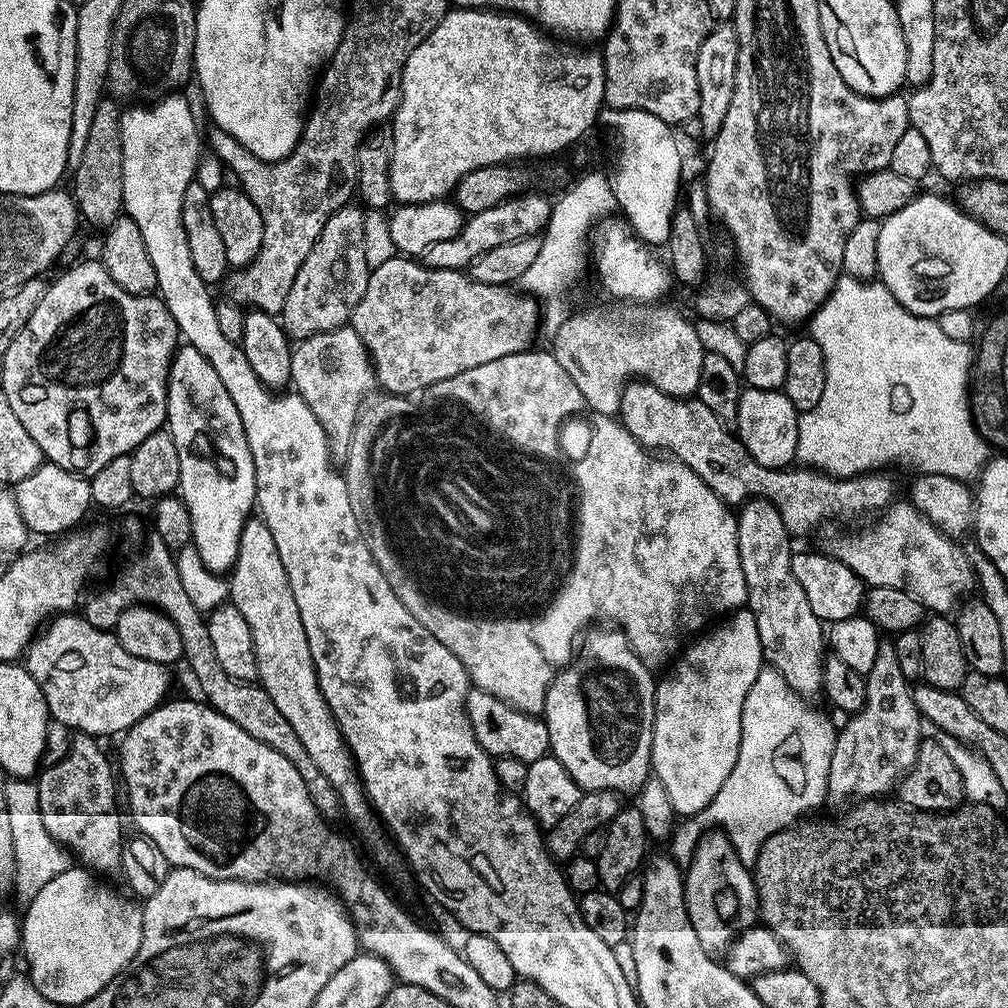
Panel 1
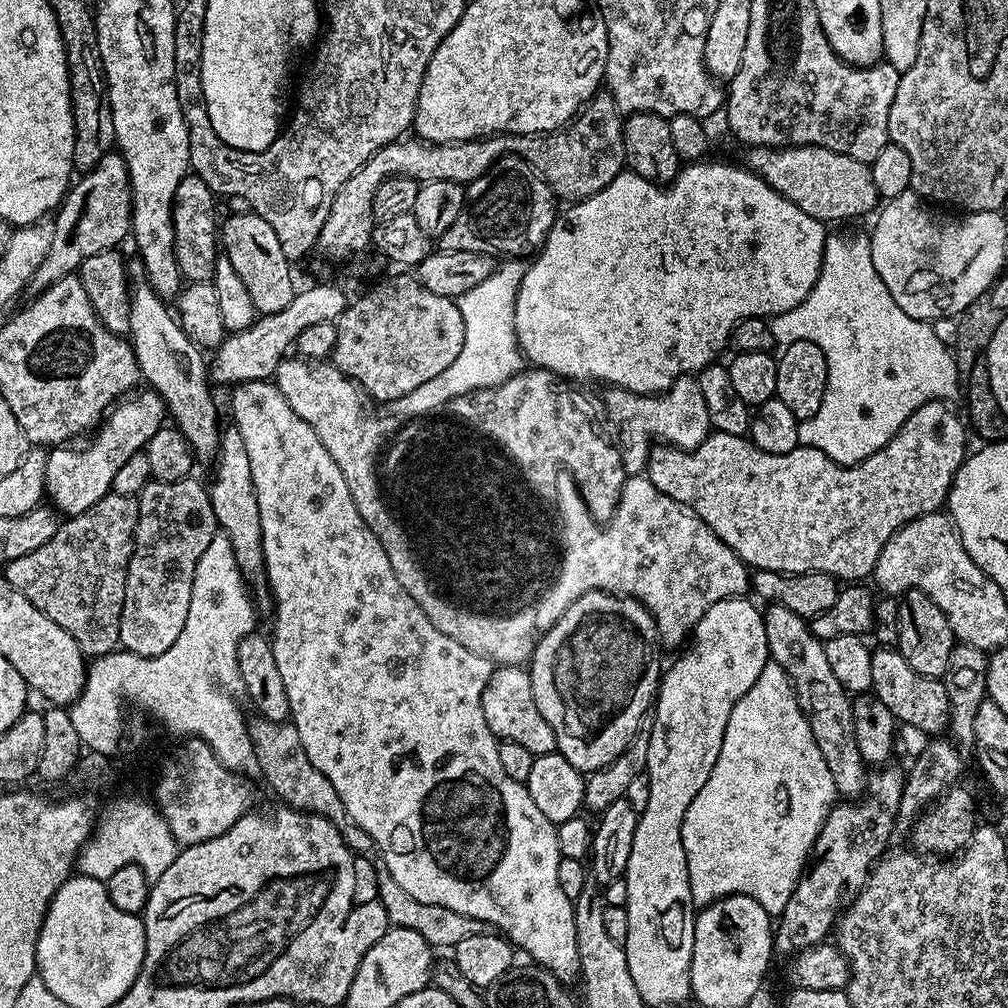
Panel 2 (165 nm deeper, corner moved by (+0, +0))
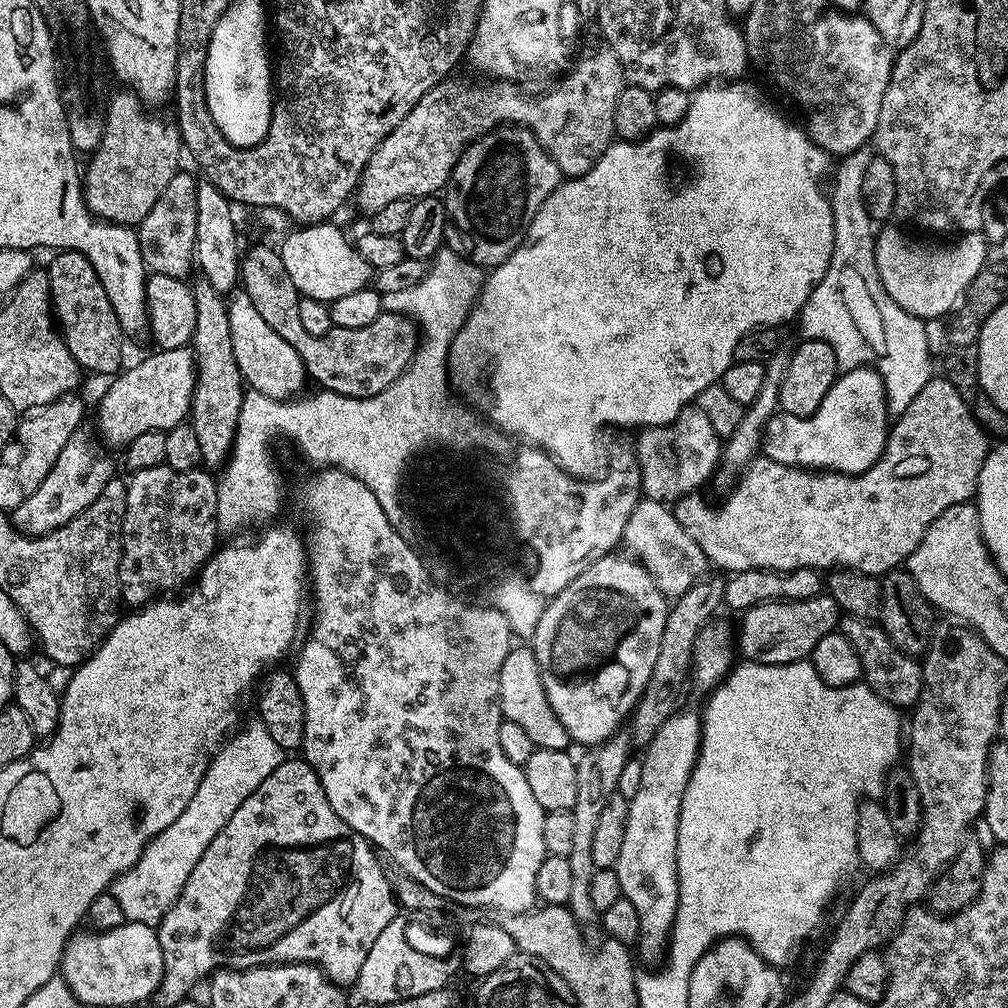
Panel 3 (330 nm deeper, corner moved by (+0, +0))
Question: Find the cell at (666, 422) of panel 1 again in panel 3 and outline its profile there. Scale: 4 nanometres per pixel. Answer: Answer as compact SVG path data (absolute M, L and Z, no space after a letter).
M933 378L926 382L926 386L922 386L922 390L918 390L918 394L914 394L914 402L910 402L910 406L906 406L904 413L895 417L894 423L888 429L888 440L884 443L884 453L880 456L878 462L874 462L874 466L870 466L870 470L859 472L857 476L848 476L845 472L786 466L782 462L774 462L769 456L761 455L740 473L739 480L725 495L729 496L717 508L711 508L700 497L700 494L693 494L683 496L681 500L675 501L674 511L678 522L686 530L686 534L690 534L690 538L694 538L694 542L698 542L698 546L702 546L709 565L716 567L717 564L718 567L725 568L725 573L728 574L742 570L758 570L759 568L771 572L789 572L799 568L814 568L817 570L836 569L865 572L867 576L880 578L883 577L885 572L899 569L907 561L908 555L916 549L918 542L922 542L924 532L940 517L942 510L950 510L950 506L955 504L969 503L975 497L978 474L982 470L984 459L988 457L990 451L990 443L988 444L988 442L990 442L989 434L980 427L980 424L972 415L970 405L959 397L958 390L945 378Z

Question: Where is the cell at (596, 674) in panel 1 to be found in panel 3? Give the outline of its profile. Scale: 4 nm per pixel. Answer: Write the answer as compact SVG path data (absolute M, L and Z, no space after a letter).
M609 554L598 558L598 562L594 562L586 570L582 570L582 574L578 574L578 578L574 578L574 582L570 582L570 586L566 586L566 590L562 590L545 603L542 618L538 618L538 626L530 637L530 647L538 658L538 670L542 674L542 686L546 690L546 698L550 698L550 706L554 710L554 714L558 714L558 722L562 722L562 726L566 726L566 734L573 745L601 744L625 727L626 721L636 708L642 690L646 690L646 682L650 682L650 670L654 670L654 662L658 659L658 646L662 642L662 630L666 630L669 607L669 601L654 582L652 575L640 565L639 560L629 558L624 554Z

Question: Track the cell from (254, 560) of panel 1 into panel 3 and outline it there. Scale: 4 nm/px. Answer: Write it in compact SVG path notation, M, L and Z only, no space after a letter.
M200 278L197 284L191 285L194 296L194 334L192 335L191 350L196 361L196 385L192 395L192 411L190 423L198 438L198 446L202 449L202 461L205 465L223 465L232 453L232 443L238 430L238 414L244 401L245 385L240 378L238 362L234 362L234 346L230 346L230 318L225 297L210 282Z

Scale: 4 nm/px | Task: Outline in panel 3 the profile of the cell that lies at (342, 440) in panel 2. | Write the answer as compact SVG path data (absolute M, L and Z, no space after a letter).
M236 290L227 297L230 318L230 346L234 346L234 362L238 362L241 381L251 391L261 392L275 400L291 400L305 391L306 373L302 358L290 342L285 342L279 334L270 330L270 325L254 310L250 294Z

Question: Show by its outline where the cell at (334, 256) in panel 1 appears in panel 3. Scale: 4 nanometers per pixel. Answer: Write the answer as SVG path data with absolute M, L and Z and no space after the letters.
M599 34L585 42L567 73L545 96L520 96L512 82L467 84L456 79L445 78L434 85L374 150L354 193L354 204L356 200L365 217L371 218L395 200L437 195L452 177L464 149L485 132L506 124L529 128L564 178L587 174L614 142L614 102L626 81L618 54Z

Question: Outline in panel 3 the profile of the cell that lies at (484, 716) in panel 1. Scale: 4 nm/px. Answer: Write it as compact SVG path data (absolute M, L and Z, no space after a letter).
M513 646L506 654L506 662L502 662L502 670L498 674L498 694L500 714L503 719L514 722L534 742L537 748L546 750L565 750L570 741L566 734L566 726L558 722L558 714L550 706L550 698L546 698L546 690L542 686L542 674L538 670L538 658L531 647Z

